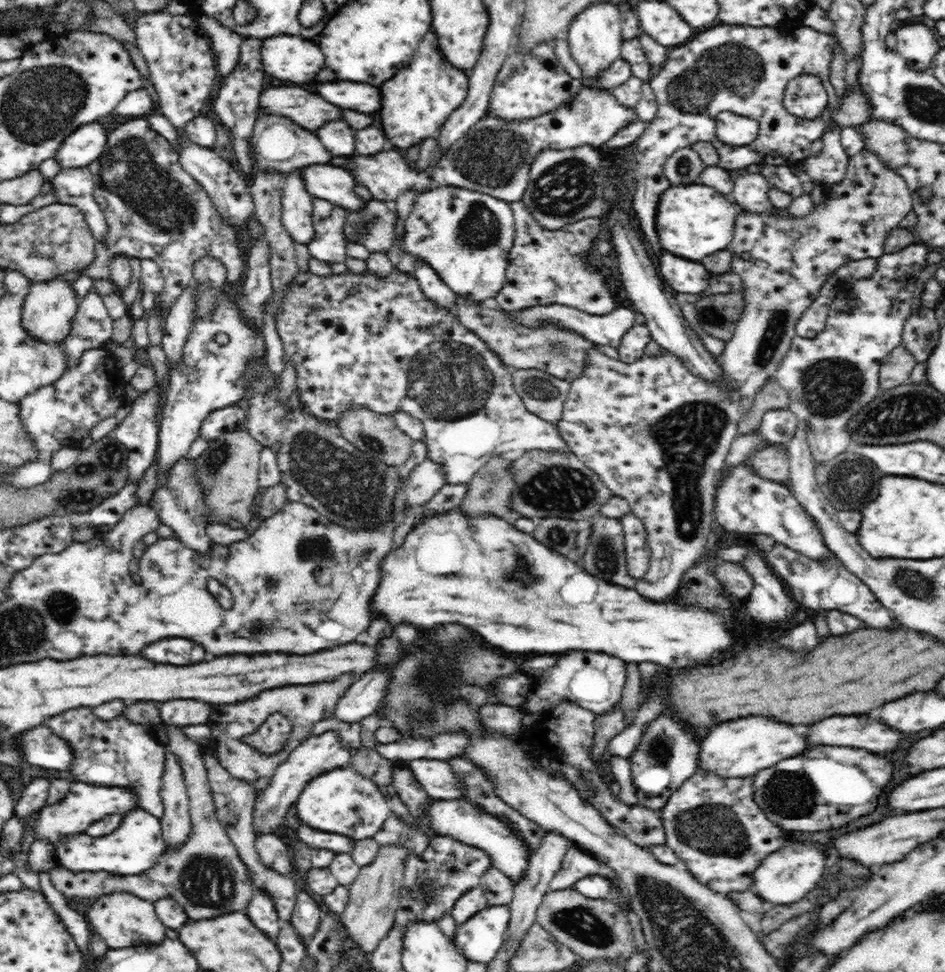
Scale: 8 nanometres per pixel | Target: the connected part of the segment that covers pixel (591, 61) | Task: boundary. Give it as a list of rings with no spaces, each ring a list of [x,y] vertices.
[[[600,1],[596,4],[590,4],[568,26],[567,41],[569,49],[572,58],[580,67],[583,80],[598,82],[602,72],[608,70],[615,60],[622,57],[621,50],[624,41],[621,33],[622,19],[622,13],[616,5],[609,4],[607,1]]]

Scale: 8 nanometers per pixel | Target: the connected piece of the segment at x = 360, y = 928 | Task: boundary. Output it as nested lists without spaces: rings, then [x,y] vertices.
[[[390,845],[381,848],[372,864],[361,867],[354,884],[348,886],[349,901],[337,918],[342,922],[348,938],[357,944],[363,954],[370,955],[390,932],[399,908],[399,888],[403,884],[403,860],[411,855],[404,846]]]

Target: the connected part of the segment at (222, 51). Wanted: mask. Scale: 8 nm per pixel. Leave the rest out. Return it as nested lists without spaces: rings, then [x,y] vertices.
[[[206,14],[196,19],[209,36],[211,50],[214,52],[215,67],[221,80],[228,78],[240,60],[240,46],[243,37],[230,28],[222,26]]]

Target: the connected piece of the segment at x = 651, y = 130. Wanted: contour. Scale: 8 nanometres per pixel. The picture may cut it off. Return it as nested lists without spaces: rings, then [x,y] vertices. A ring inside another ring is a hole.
[[[715,24],[710,30],[702,30],[702,34],[697,31],[692,42],[668,50],[668,62],[658,67],[648,80],[656,96],[657,111],[635,143],[635,163],[632,164],[632,178],[636,185],[632,193],[632,211],[653,256],[660,250],[654,228],[654,210],[660,194],[672,186],[662,175],[662,166],[680,148],[700,141],[712,143],[719,156],[717,165],[727,171],[741,170],[750,164],[789,166],[811,155],[812,142],[823,138],[826,123],[837,105],[834,87],[829,83],[830,66],[838,42],[834,33],[816,31],[807,26],[780,31],[768,26]],[[800,74],[818,76],[829,97],[822,114],[813,120],[801,119],[784,109],[786,84]],[[720,112],[732,112],[759,122],[758,136],[744,146],[722,142],[716,135]]]

